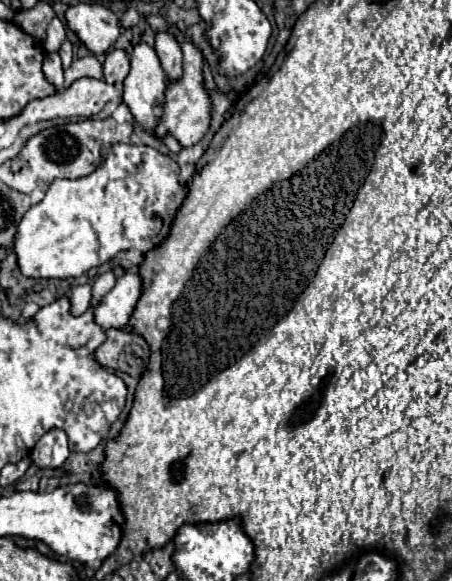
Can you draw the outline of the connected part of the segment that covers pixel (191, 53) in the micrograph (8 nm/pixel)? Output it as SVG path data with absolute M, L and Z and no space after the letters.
M186 39L182 43L182 53L184 53L184 75L180 79L170 79L166 93L164 93L164 105L162 105L162 117L158 125L154 127L154 135L158 139L164 139L172 135L182 147L192 147L196 145L208 131L210 127L210 115L212 115L212 99L210 93L204 85L204 57L202 51Z

